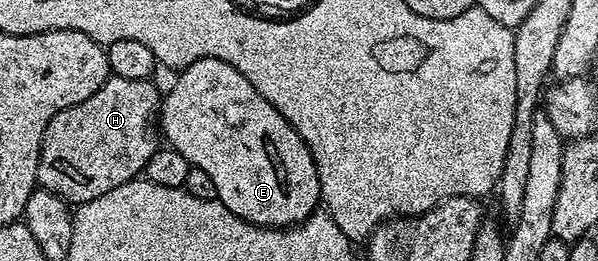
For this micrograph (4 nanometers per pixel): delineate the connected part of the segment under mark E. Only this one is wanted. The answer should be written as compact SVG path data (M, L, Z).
M201 57L196 63L186 66L175 77L178 78L175 79L174 86L167 93L165 90L160 101L161 136L169 148L180 151L180 155L184 155L184 159L188 159L191 167L207 173L216 187L217 201L221 205L228 207L228 211L232 211L232 215L253 225L262 225L265 229L285 229L292 225L298 225L316 212L322 199L322 192L320 191L320 179L316 175L316 163L312 159L312 151L308 151L308 147L300 139L298 132L288 123L288 119L284 119L284 115L280 115L280 111L276 111L276 107L272 107L272 103L268 103L268 99L261 97L256 91L256 87L252 87L252 83L248 83L248 79L244 79L244 75L240 75L240 71L236 71L236 67L232 67L232 63L224 63L224 59L215 57Z

